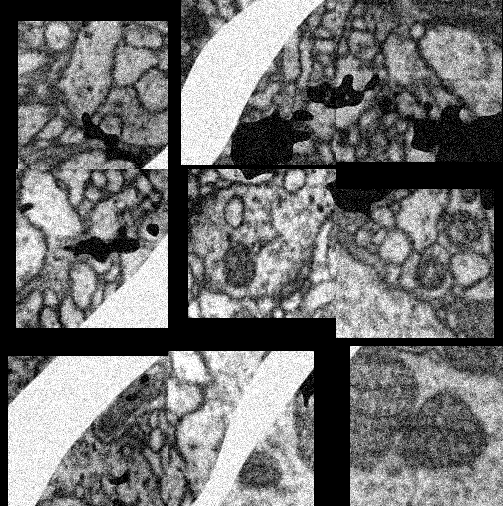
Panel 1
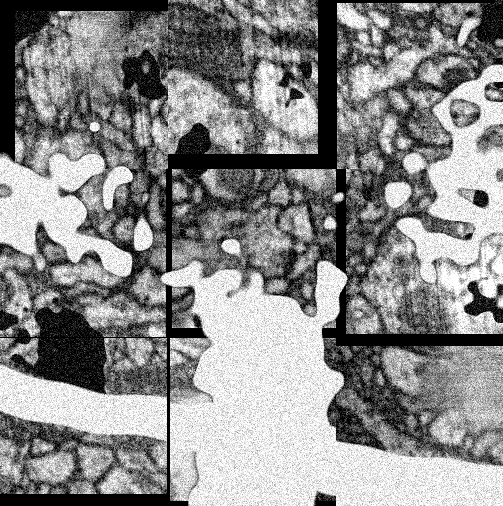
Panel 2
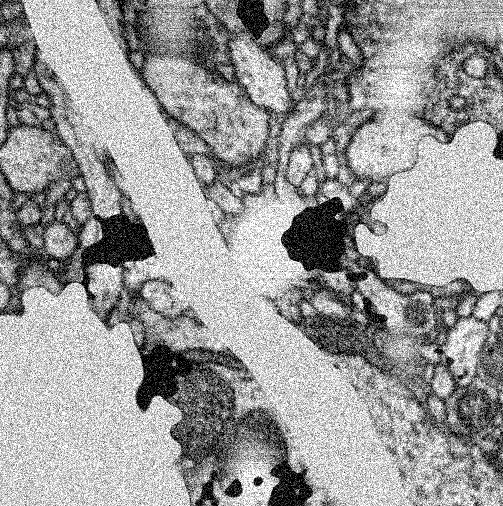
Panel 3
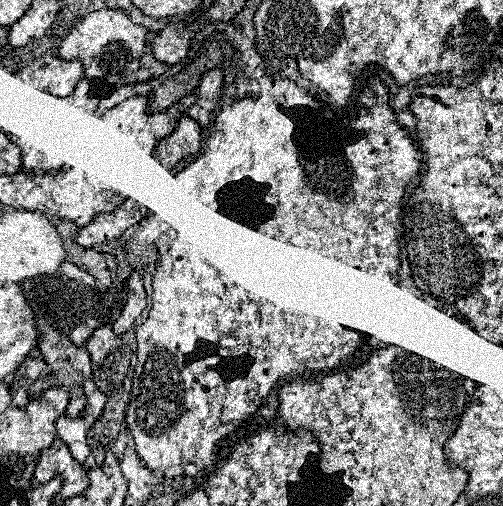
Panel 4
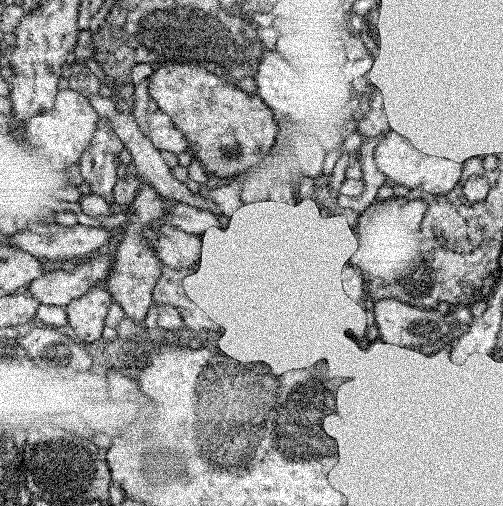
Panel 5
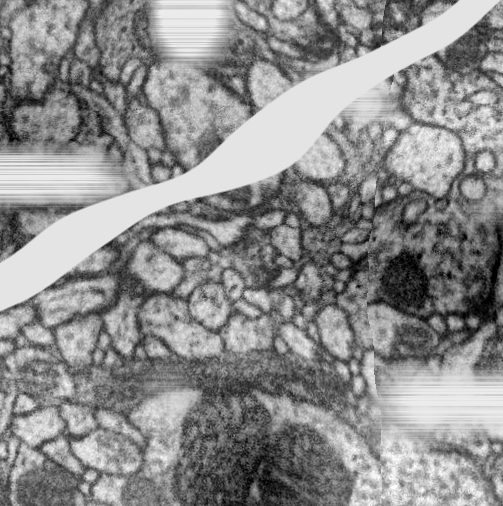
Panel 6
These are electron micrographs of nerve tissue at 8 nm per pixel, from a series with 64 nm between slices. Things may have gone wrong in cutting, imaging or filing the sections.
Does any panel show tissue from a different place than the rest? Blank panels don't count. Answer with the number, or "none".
4

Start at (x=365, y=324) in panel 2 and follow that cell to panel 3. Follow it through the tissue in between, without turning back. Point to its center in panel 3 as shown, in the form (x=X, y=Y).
(x=339, y=278)

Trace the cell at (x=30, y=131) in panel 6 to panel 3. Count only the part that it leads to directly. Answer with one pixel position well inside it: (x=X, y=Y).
(x=34, y=157)

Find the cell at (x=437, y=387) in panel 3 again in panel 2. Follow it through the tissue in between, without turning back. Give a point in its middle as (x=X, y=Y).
(x=450, y=429)

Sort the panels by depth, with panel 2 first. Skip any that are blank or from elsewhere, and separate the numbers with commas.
2, 6, 5, 1, 3

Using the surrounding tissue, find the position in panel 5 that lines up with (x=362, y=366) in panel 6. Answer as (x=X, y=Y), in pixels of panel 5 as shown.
(x=374, y=321)

